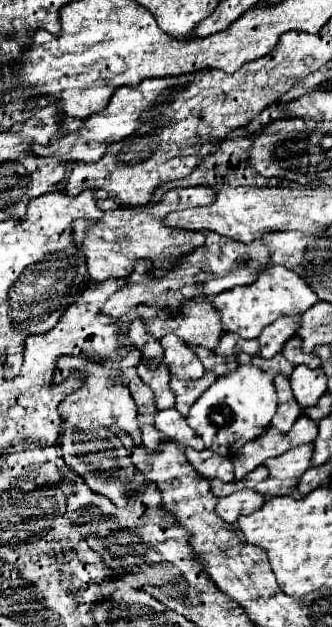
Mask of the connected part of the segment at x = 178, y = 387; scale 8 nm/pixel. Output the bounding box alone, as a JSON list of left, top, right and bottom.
[171,372,215,416]

